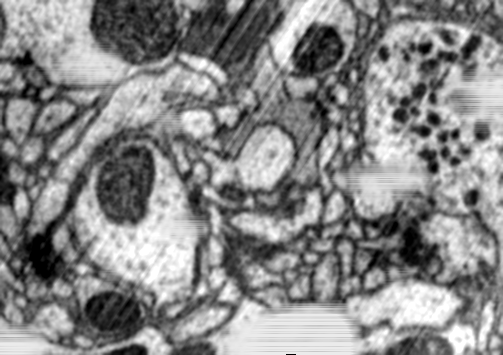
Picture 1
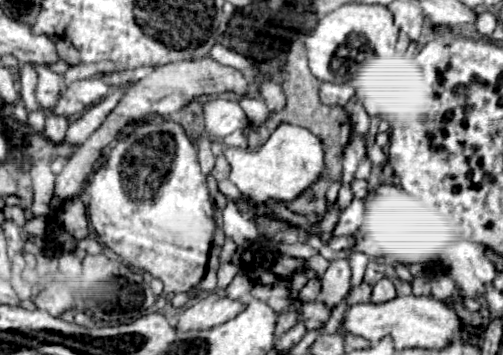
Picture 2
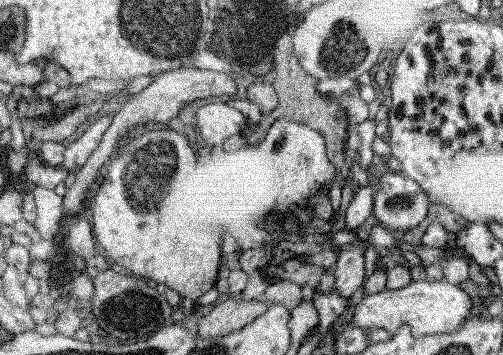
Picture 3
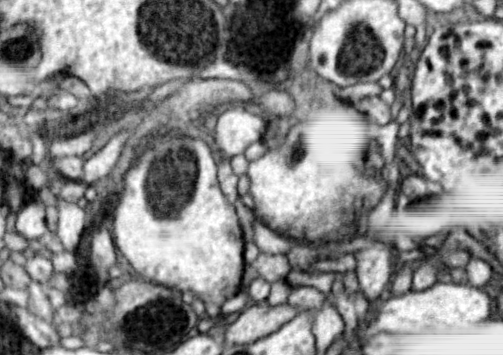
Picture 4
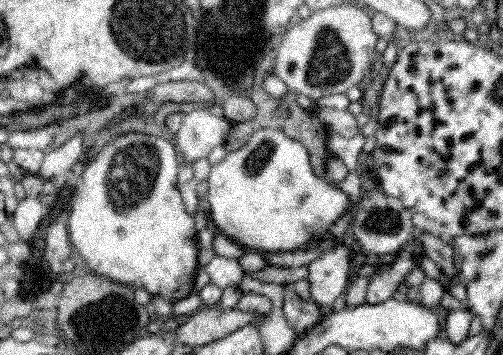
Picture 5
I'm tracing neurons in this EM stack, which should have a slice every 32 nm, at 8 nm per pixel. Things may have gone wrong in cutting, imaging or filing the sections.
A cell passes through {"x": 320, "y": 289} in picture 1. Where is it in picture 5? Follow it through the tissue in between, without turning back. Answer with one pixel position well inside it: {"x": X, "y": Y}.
{"x": 329, "y": 275}

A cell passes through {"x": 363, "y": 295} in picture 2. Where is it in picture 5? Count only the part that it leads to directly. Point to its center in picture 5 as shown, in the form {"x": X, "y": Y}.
{"x": 357, "y": 293}

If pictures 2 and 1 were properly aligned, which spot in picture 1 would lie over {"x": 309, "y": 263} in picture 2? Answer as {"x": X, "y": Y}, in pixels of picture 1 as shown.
{"x": 297, "y": 257}

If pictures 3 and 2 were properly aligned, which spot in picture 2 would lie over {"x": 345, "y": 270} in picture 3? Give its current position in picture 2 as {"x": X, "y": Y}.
{"x": 333, "y": 276}

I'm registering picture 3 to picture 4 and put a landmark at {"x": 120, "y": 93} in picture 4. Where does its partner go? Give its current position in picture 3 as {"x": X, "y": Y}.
{"x": 102, "y": 81}

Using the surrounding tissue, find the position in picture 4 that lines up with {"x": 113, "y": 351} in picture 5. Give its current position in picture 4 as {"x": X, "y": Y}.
{"x": 165, "y": 353}

